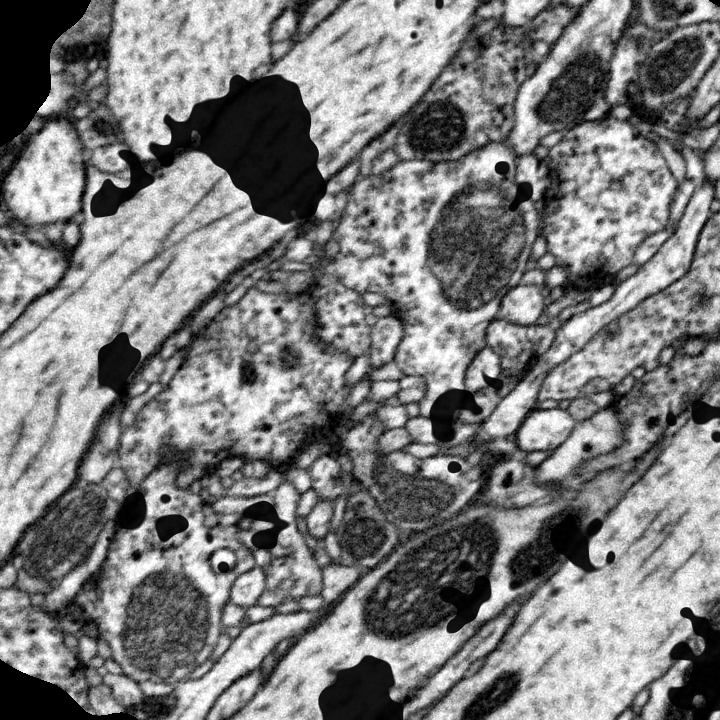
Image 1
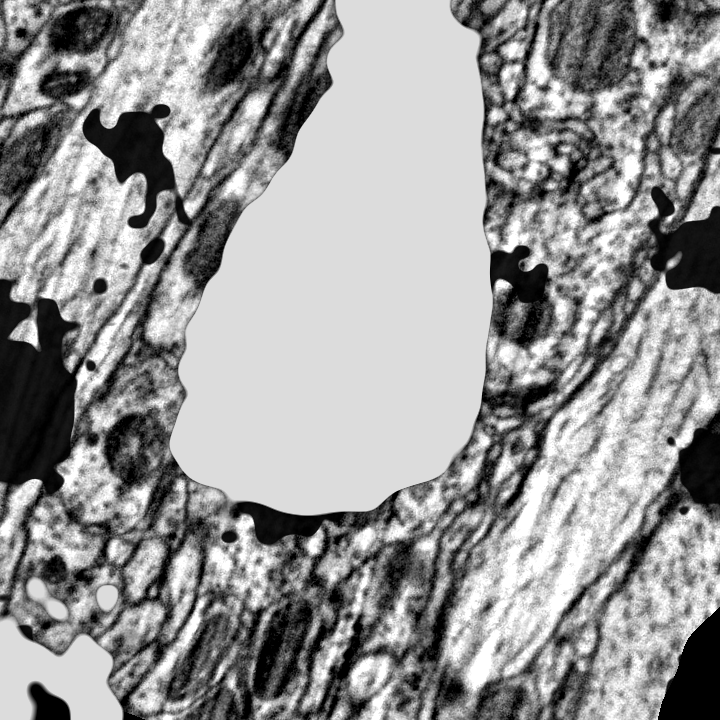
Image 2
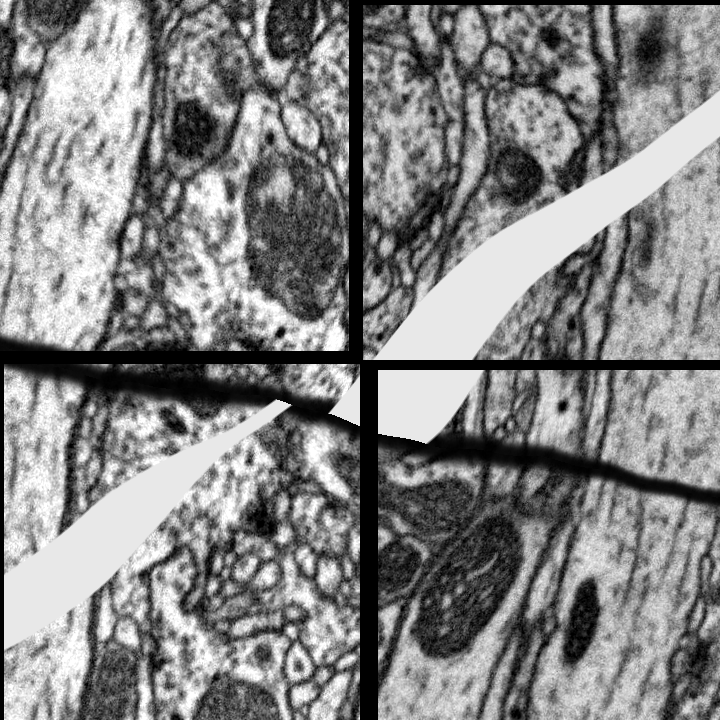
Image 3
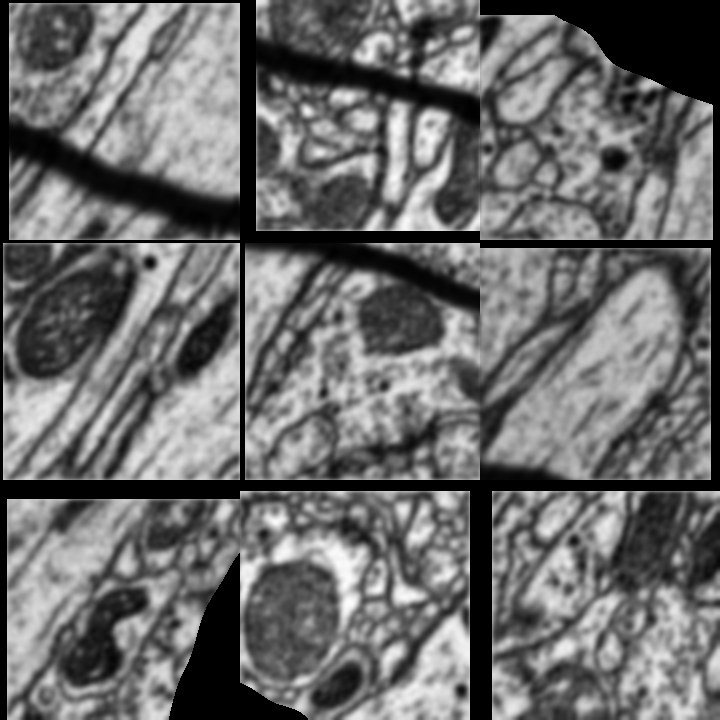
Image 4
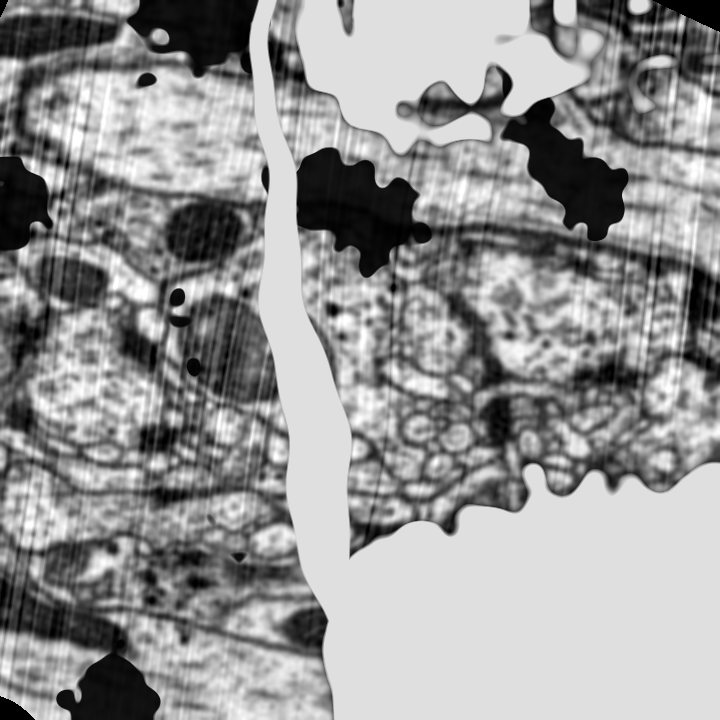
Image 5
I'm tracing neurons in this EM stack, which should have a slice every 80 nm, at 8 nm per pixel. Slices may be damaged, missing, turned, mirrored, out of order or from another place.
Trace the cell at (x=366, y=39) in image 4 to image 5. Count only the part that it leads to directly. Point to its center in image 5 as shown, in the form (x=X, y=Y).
(x=226, y=426)

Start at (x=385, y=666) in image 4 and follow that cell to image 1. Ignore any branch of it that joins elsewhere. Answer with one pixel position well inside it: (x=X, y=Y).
(x=233, y=698)

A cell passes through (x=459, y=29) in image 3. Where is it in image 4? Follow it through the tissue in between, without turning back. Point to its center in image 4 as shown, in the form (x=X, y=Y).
(x=515, y=165)

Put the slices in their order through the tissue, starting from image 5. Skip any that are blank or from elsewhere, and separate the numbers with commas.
5, 1, 3, 2, 4

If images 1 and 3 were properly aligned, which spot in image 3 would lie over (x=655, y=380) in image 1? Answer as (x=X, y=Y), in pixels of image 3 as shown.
(x=559, y=320)

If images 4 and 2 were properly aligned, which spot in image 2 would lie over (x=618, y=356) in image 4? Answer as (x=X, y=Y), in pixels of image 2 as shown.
(x=531, y=577)

